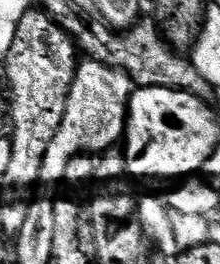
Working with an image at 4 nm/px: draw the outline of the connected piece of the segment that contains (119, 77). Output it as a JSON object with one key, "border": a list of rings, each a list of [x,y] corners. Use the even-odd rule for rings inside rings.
{"border":[[[87,59],[76,68],[75,81],[69,91],[65,119],[57,127],[57,135],[43,158],[43,173],[51,181],[64,180],[67,165],[72,157],[99,155],[124,140],[127,127],[127,108],[131,105],[133,83],[129,75],[108,65]]]}

